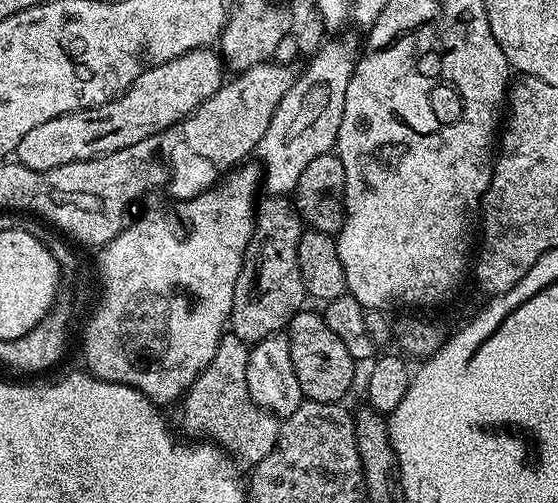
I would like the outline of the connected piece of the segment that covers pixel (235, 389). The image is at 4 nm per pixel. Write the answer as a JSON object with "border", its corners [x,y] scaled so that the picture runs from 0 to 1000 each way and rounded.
{"border":[[[416,658],[405,660],[392,690],[385,690],[385,714],[364,730],[328,791],[333,857],[348,861],[348,871],[401,889],[439,928],[461,924],[486,905],[504,855],[496,823],[464,809],[443,777],[446,696],[448,688],[430,678]]]}

